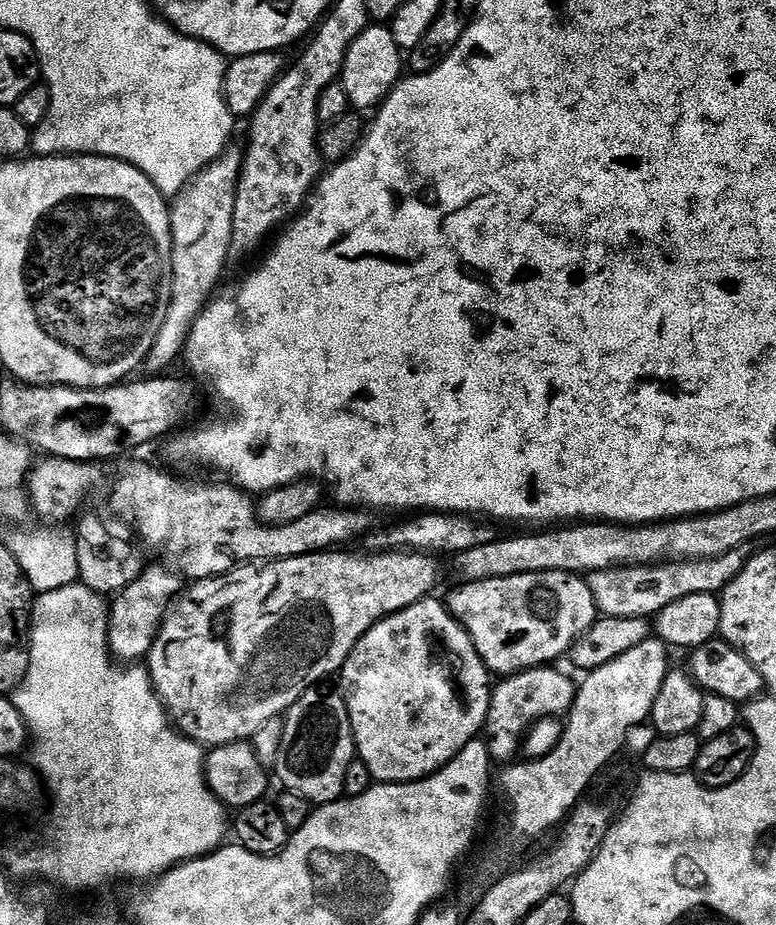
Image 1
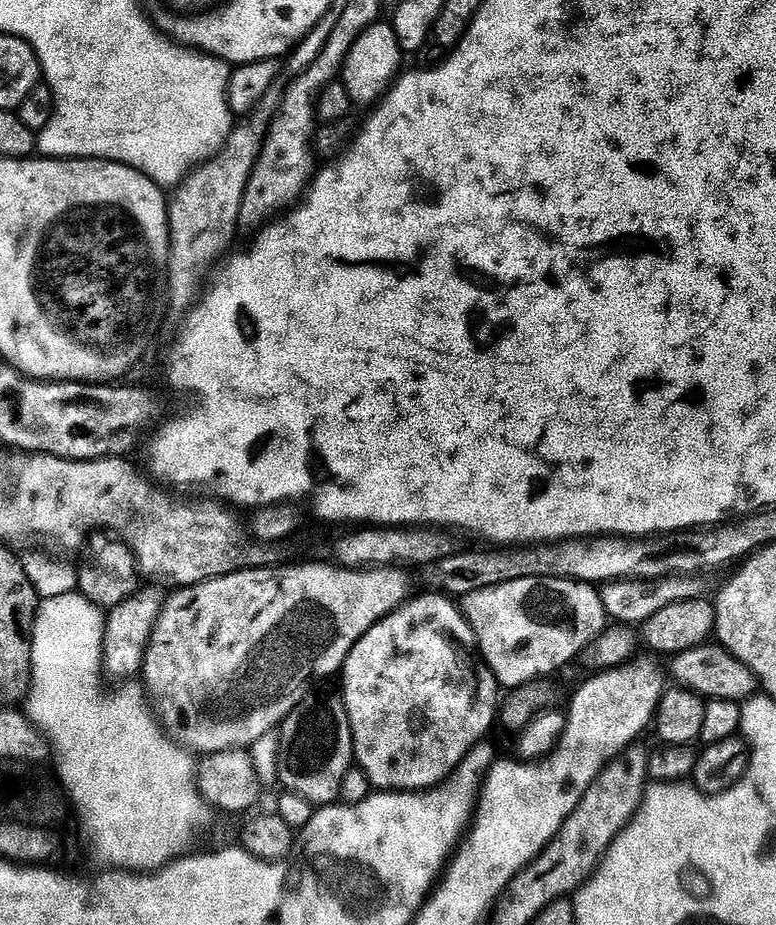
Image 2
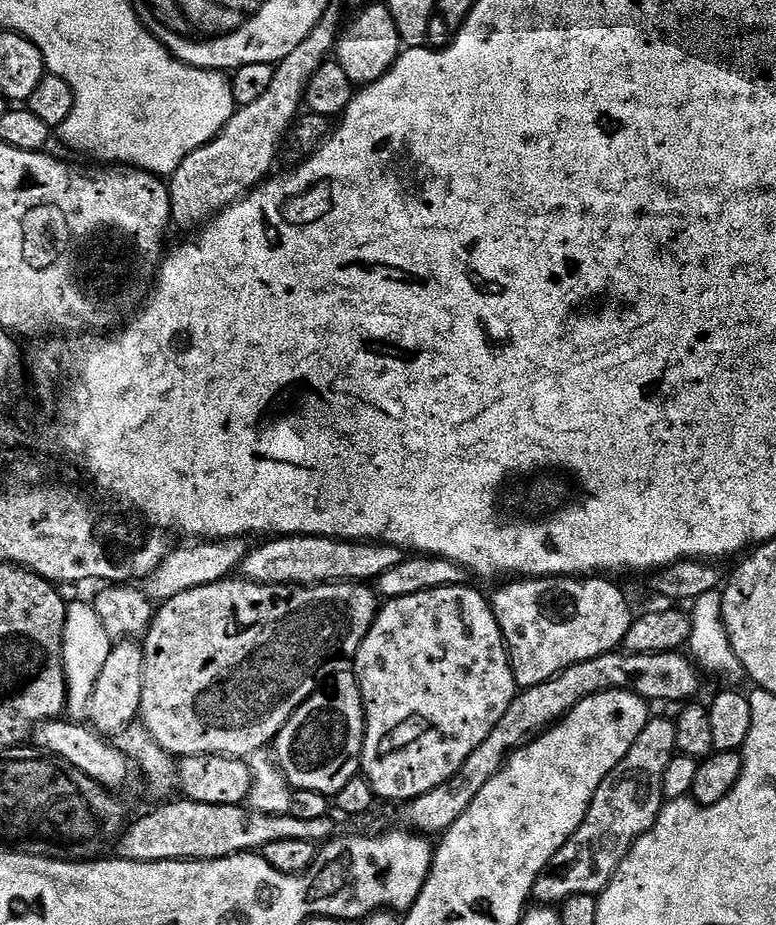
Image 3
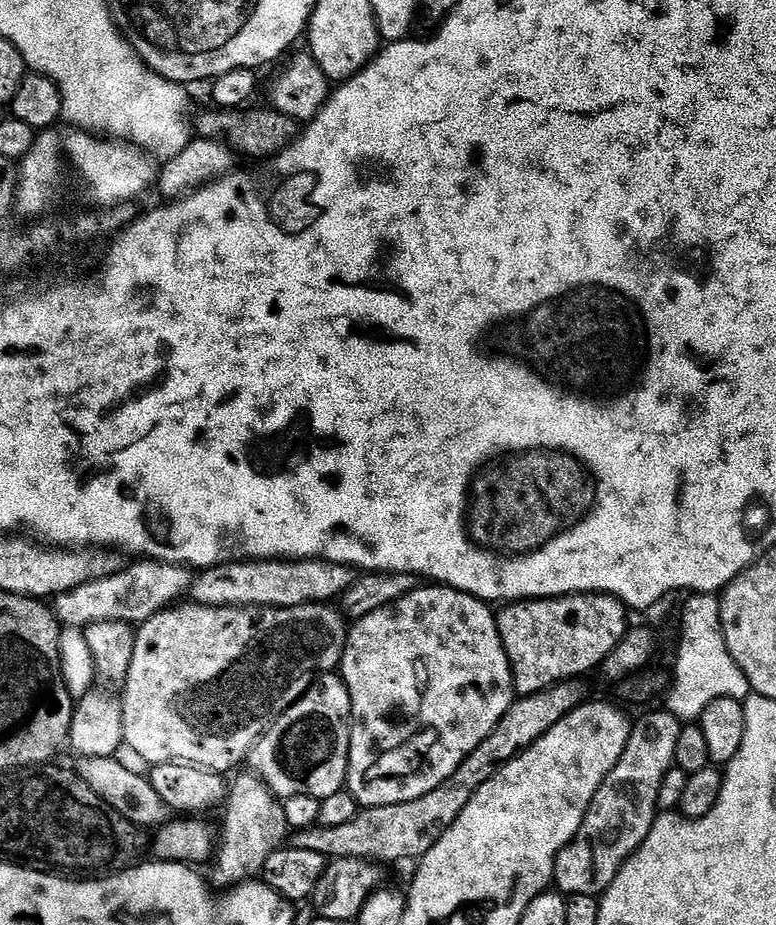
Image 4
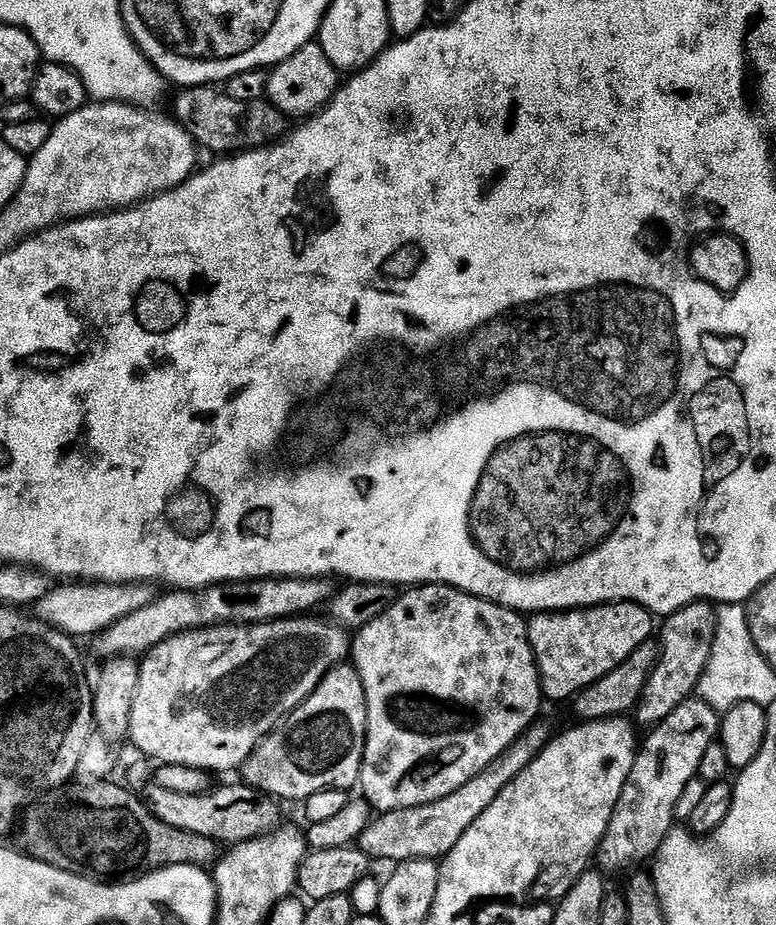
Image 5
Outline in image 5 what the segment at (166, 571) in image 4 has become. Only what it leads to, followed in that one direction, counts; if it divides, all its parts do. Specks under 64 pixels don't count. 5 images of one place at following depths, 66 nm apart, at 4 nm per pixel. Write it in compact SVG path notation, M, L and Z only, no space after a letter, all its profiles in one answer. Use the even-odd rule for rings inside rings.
M68 582L65 588L53 587L38 602L39 619L45 624L67 632L69 637L92 636L103 633L105 628L111 628L123 616L144 608L152 603L154 593L144 582L129 582L105 584L103 582Z

